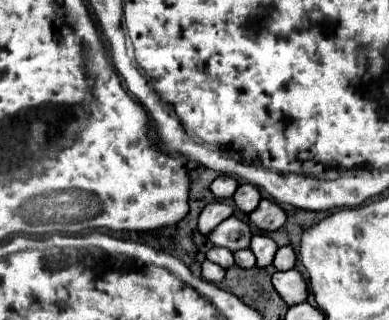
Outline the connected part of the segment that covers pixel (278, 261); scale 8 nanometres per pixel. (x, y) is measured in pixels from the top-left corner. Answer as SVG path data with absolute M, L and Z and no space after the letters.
M286 245L286 247L280 247L276 251L272 265L276 267L276 271L288 271L288 269L294 269L294 261L296 261L296 255L294 255L292 247Z

